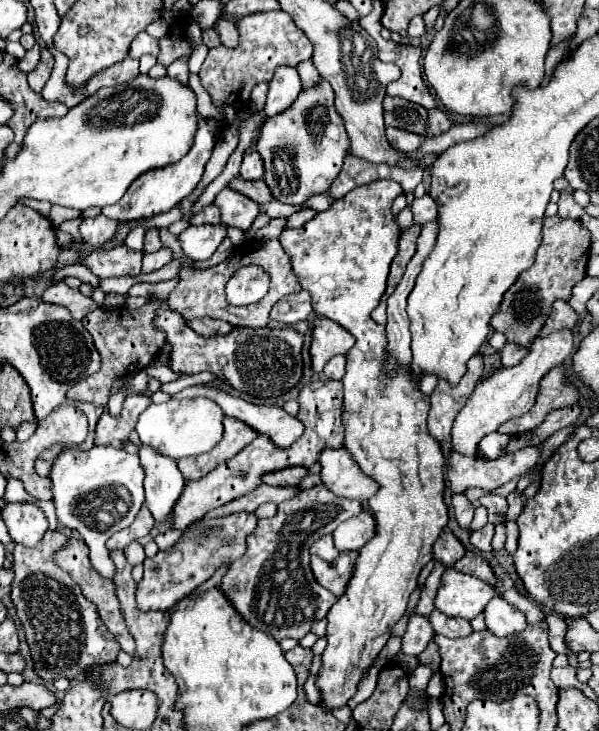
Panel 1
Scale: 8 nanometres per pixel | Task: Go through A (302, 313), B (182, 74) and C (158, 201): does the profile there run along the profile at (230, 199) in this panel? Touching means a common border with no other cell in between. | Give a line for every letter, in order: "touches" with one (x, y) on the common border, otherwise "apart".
A: apart
B: apart
C: apart

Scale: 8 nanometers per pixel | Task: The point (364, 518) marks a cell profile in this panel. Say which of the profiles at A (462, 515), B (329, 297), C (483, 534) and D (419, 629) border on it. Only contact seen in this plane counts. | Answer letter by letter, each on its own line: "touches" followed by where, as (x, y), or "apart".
A: apart
B: touches (374, 527)
C: apart
D: apart

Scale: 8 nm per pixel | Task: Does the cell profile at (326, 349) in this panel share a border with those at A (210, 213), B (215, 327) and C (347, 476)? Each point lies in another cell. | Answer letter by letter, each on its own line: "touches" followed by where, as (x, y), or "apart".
A: apart
B: apart
C: apart

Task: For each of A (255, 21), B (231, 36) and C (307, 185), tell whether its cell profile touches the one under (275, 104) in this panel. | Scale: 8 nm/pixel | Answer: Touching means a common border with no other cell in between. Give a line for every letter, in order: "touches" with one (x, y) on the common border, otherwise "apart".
A: touches (280, 67)
B: apart
C: touches (286, 109)

